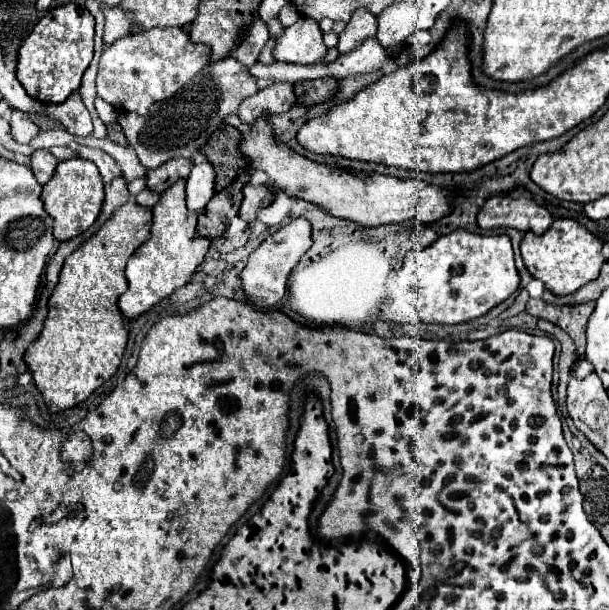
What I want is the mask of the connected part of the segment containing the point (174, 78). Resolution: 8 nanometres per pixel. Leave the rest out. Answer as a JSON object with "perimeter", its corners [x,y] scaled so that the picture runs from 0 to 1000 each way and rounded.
{"perimeter":[[[250,44],[250,51],[230,51],[213,54],[194,67],[187,67],[164,93],[161,103],[161,126],[158,126],[158,149],[161,156],[177,166],[194,182],[217,182],[227,189],[240,189],[240,179],[256,169],[282,159],[296,143],[302,143],[325,116],[332,116],[345,103],[345,80],[338,74],[322,74],[312,67],[309,54],[302,54],[296,44],[279,48],[259,48]]]}

